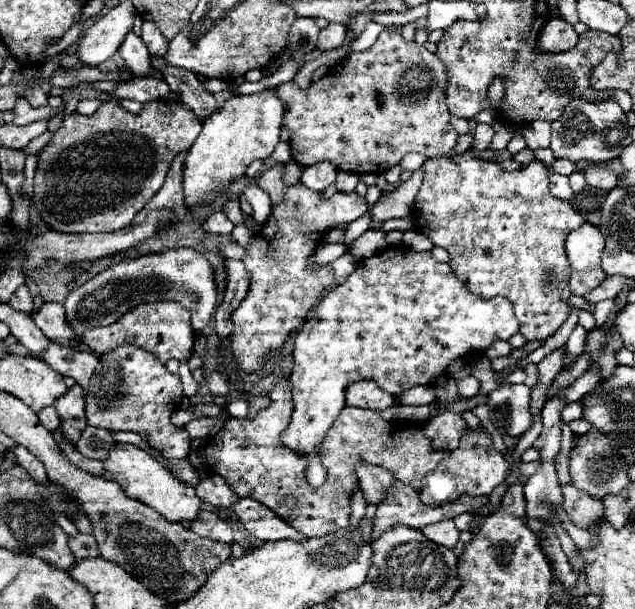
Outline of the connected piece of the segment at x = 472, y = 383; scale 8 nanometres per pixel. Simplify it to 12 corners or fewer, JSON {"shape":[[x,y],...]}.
{"shape":[[476,377],[458,379],[462,397],[474,397],[480,389]]}

